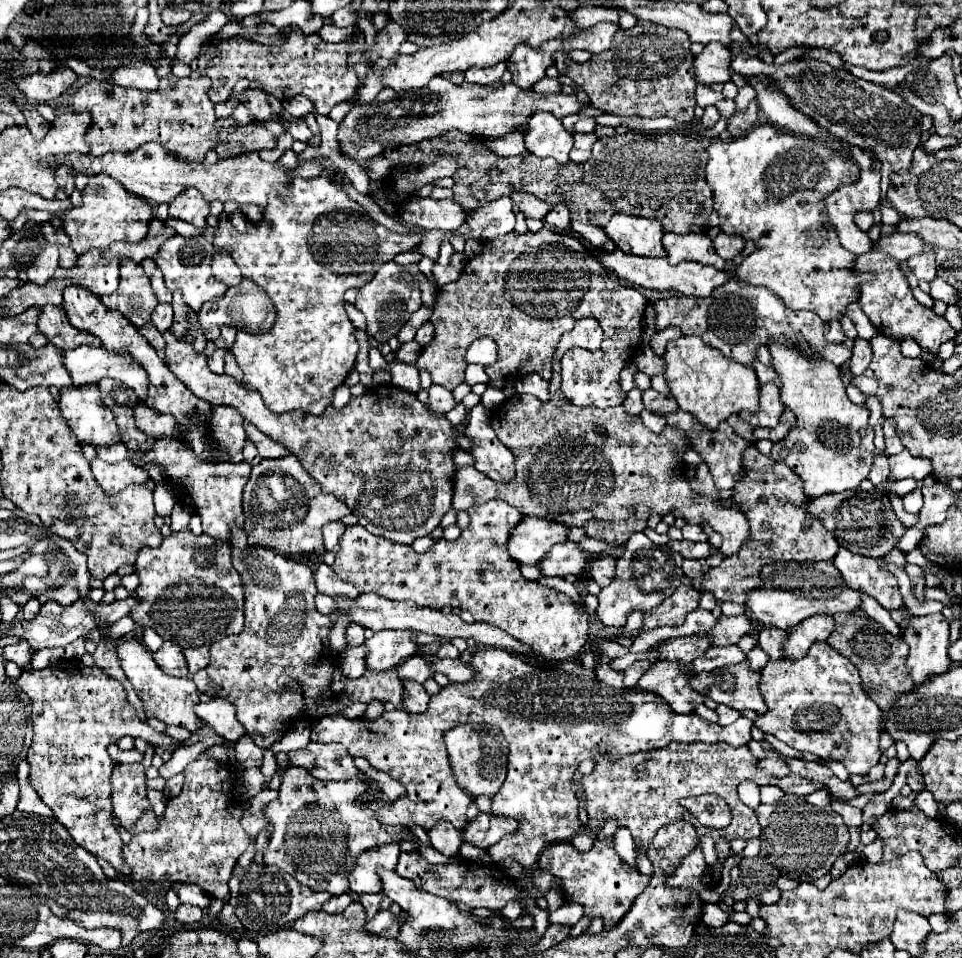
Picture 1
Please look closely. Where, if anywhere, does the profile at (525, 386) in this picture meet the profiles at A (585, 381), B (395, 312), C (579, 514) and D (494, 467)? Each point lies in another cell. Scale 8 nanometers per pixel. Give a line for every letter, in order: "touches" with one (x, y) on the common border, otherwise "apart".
A: touches (532, 373)
B: apart
C: touches (536, 396)
D: apart

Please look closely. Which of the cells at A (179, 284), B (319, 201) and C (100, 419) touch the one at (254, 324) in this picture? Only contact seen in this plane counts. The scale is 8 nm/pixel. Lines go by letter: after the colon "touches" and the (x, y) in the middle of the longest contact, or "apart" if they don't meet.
A: touches (213, 298)
B: touches (272, 304)
C: apart

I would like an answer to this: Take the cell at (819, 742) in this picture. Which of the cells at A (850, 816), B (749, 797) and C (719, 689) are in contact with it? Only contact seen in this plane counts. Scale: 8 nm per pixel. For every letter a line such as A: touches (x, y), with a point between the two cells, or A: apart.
A: apart
B: apart
C: touches (762, 695)

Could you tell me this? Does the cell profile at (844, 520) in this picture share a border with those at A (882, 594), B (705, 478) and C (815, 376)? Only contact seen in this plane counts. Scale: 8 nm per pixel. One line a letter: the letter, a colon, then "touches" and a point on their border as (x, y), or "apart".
A: touches (864, 555)
B: apart
C: touches (840, 491)

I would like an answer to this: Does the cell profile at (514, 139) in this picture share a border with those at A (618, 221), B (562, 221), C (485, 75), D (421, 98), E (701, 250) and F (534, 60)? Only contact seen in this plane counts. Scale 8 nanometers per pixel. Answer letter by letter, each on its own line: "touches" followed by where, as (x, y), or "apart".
A: apart
B: apart
C: apart
D: touches (501, 136)
E: apart
F: apart

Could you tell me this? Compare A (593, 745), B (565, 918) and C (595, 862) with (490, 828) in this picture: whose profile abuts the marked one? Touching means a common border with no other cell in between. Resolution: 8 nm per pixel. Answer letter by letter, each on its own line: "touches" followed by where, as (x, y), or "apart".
A: touches (508, 833)
B: apart
C: apart

